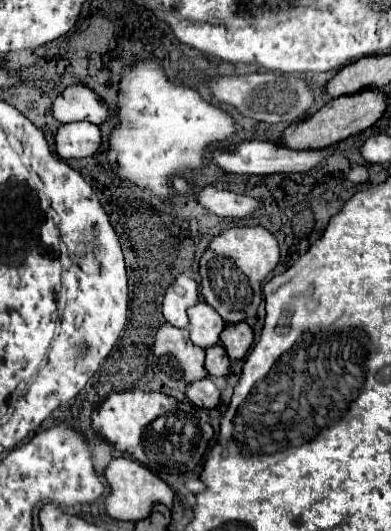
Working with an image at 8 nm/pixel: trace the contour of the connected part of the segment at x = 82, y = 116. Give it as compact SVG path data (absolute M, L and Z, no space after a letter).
M75 84L67 86L61 94L55 96L51 102L51 114L61 124L79 120L101 124L107 120L109 110L93 90L83 84Z

